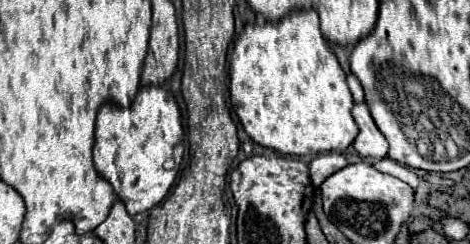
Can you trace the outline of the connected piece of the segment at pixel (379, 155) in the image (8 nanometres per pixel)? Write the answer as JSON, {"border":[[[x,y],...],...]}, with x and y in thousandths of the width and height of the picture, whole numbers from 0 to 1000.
{"border":[[[777,414],[755,422],[751,439],[751,488],[764,512],[764,553],[751,578],[751,602],[760,611],[760,627],[768,643],[798,643],[798,652],[815,652],[823,643],[828,619],[828,586],[819,578],[819,553],[802,529],[785,439]]]}

